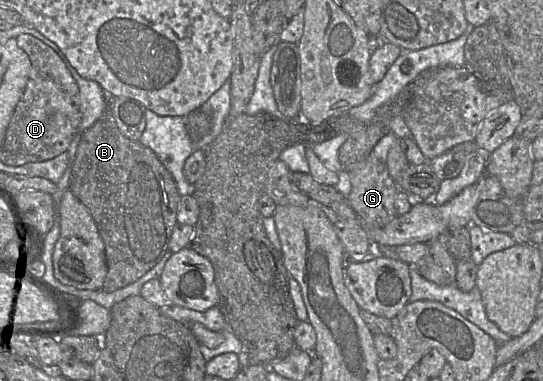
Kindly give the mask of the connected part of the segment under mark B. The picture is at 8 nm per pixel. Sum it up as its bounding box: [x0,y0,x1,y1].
[69,98,181,292]

